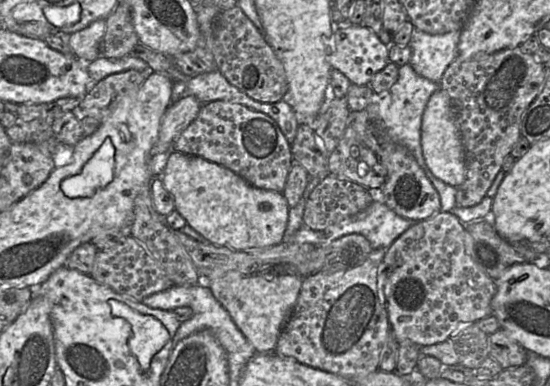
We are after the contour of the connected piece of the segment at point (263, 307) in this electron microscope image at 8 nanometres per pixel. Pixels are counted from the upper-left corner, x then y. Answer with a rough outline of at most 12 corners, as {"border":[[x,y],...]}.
{"border":[[228,272],[207,286],[256,352],[271,353],[303,278]]}

